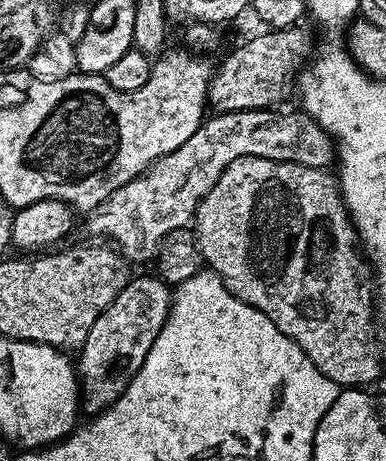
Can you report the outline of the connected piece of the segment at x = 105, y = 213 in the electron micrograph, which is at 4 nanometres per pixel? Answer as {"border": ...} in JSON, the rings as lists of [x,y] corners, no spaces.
{"border":[[[274,109],[266,110],[229,110],[216,113],[215,118],[208,117],[203,125],[173,152],[159,158],[143,174],[129,184],[117,188],[113,196],[106,198],[96,210],[90,211],[87,230],[91,234],[100,234],[100,239],[114,244],[128,263],[147,262],[159,253],[159,246],[164,238],[168,238],[174,230],[182,230],[192,225],[201,200],[217,184],[221,172],[233,164],[233,160],[241,160],[241,156],[257,156],[265,160],[278,162],[296,162],[302,166],[312,166],[322,170],[334,163],[337,158],[337,146],[327,131],[322,130],[311,118],[302,112],[296,114],[275,114]]]}

